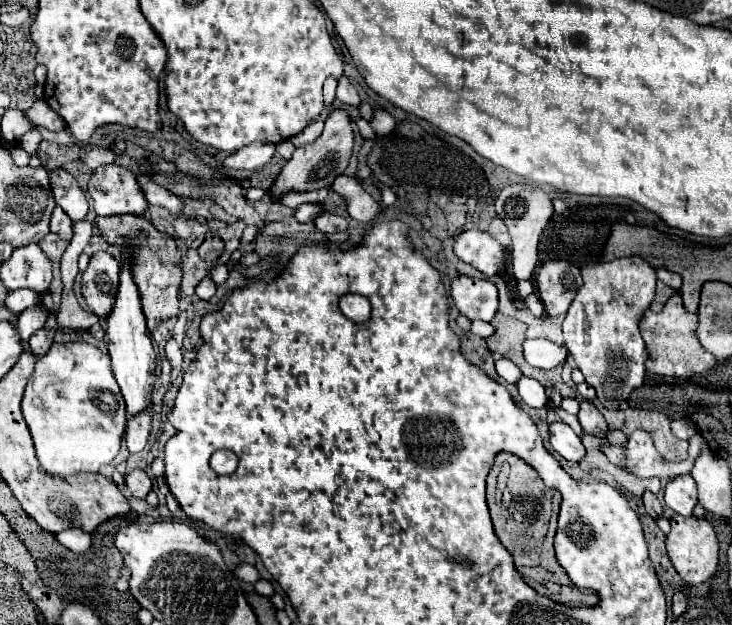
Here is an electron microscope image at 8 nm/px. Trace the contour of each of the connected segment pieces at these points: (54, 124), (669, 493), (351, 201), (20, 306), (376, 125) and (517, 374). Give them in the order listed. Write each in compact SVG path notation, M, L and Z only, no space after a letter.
M37 100L31 106L31 110L27 110L25 114L29 116L29 120L33 120L33 124L43 126L43 128L49 130L60 131L66 127L65 121L60 116L57 116L43 100Z
M677 476L665 486L665 504L681 516L689 516L697 504L697 490L691 476Z
M339 176L335 178L331 188L345 200L351 218L363 224L371 224L381 214L381 206L363 190L363 186L355 178Z
M27 288L9 292L9 296L5 300L5 306L9 310L15 310L15 312L23 312L23 310L27 310L31 306L37 306L37 304L41 304L39 294L35 294L35 290L27 290Z
M375 110L369 124L377 136L383 136L383 134L389 134L395 130L395 118L391 114L387 114L385 110Z
M499 358L499 360L495 362L495 370L497 370L497 374L499 374L503 380L507 380L509 384L515 384L515 382L521 378L521 370L519 370L511 360L507 360L507 358Z

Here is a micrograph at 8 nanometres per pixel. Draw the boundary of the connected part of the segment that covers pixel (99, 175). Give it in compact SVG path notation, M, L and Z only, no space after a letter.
M117 164L99 166L93 172L89 180L89 196L95 202L97 216L143 216L147 208L147 200L137 178L127 168Z

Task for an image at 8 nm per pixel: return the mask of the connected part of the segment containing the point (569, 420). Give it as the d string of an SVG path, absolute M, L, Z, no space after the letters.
M547 406L547 410L549 410L549 412L553 412L553 414L555 414L555 416L559 418L559 420L562 420L563 422L571 426L573 431L579 436L579 438L581 438L582 427L579 424L579 421L576 415L567 414L567 412L565 412L565 410L561 408L561 406L557 406L557 408L555 408L555 406Z

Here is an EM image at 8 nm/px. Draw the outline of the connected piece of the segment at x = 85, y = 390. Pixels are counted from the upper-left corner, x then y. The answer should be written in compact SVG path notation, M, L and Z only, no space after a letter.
M55 342L45 356L37 358L21 410L41 466L57 476L99 472L101 466L111 464L127 424L125 402L111 374L109 354L87 342Z

